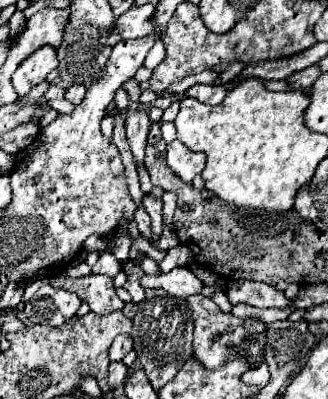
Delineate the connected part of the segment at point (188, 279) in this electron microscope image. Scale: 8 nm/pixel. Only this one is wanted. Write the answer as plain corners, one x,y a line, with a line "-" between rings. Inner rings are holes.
173,268
171,272
159,272
155,276
145,274
141,278
143,288
163,288
167,294
177,298
187,298
193,294
201,294
203,284
195,278
189,268

